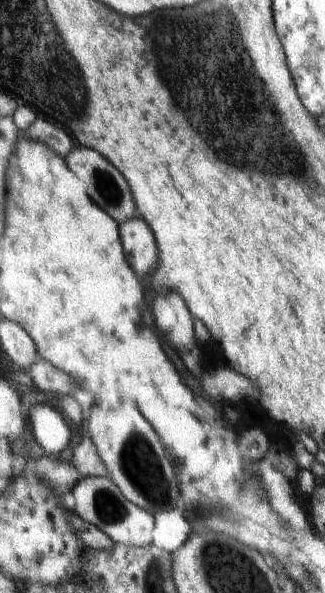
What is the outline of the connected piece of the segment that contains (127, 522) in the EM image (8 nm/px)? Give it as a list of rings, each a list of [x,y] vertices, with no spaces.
[[[82,477],[73,487],[74,510],[80,519],[88,519],[114,543],[125,546],[146,547],[152,544],[154,517],[128,501],[110,477]]]

